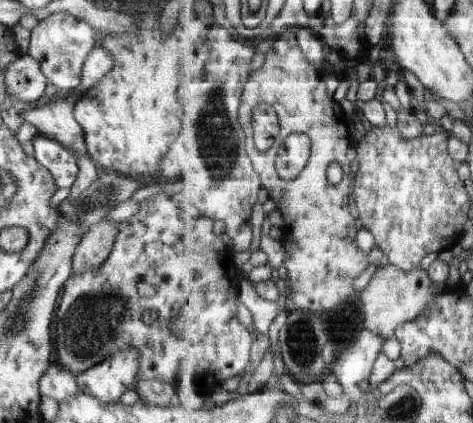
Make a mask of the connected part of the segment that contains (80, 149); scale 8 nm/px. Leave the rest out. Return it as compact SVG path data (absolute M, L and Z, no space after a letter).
M76 92L70 94L62 102L46 103L41 107L29 108L27 106L25 112L23 112L23 120L30 122L38 130L39 135L44 135L47 138L53 138L60 142L65 148L71 151L77 158L77 166L79 166L79 172L75 182L70 186L69 199L74 199L82 195L82 192L97 179L102 169L100 166L90 157L88 150L86 149L86 142L84 141L84 132L81 125L75 120L73 111L79 95Z

